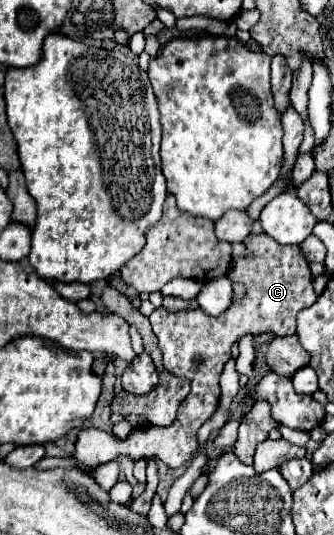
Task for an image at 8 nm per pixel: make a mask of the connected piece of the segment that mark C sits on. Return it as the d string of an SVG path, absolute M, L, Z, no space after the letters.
M259 233L249 235L245 245L251 251L251 257L233 259L233 271L229 279L243 283L247 297L241 303L233 303L225 315L207 317L201 309L195 311L177 311L169 313L163 307L157 307L151 315L151 327L159 339L159 349L163 353L163 365L169 373L185 377L191 381L191 393L181 401L177 419L169 427L159 425L145 425L135 427L125 439L119 439L113 433L89 427L81 429L77 443L75 443L75 467L85 471L87 467L99 467L103 463L113 461L115 457L131 457L137 459L151 459L159 457L169 467L183 467L193 459L197 453L197 431L199 427L215 413L219 403L219 377L225 363L231 357L231 345L241 339L245 333L261 335L261 333L275 333L275 335L293 335L295 333L295 317L301 309L311 307L317 301L313 291L313 275L311 267L305 261L299 245L281 245L273 237Z

